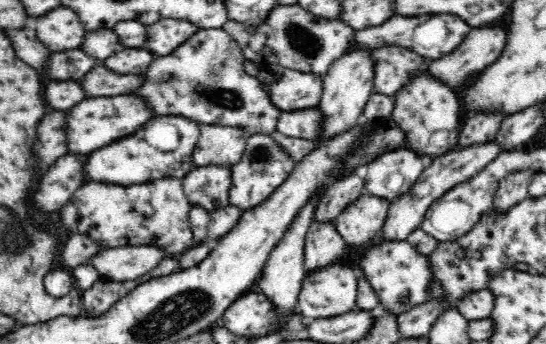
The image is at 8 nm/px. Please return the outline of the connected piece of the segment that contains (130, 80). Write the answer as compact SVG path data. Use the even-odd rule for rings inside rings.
M95 66L79 82L81 82L81 87L85 90L87 98L91 98L91 96L127 94L141 84L141 78L137 74L127 74L127 76L119 74L117 76L117 73L107 70L105 66Z

